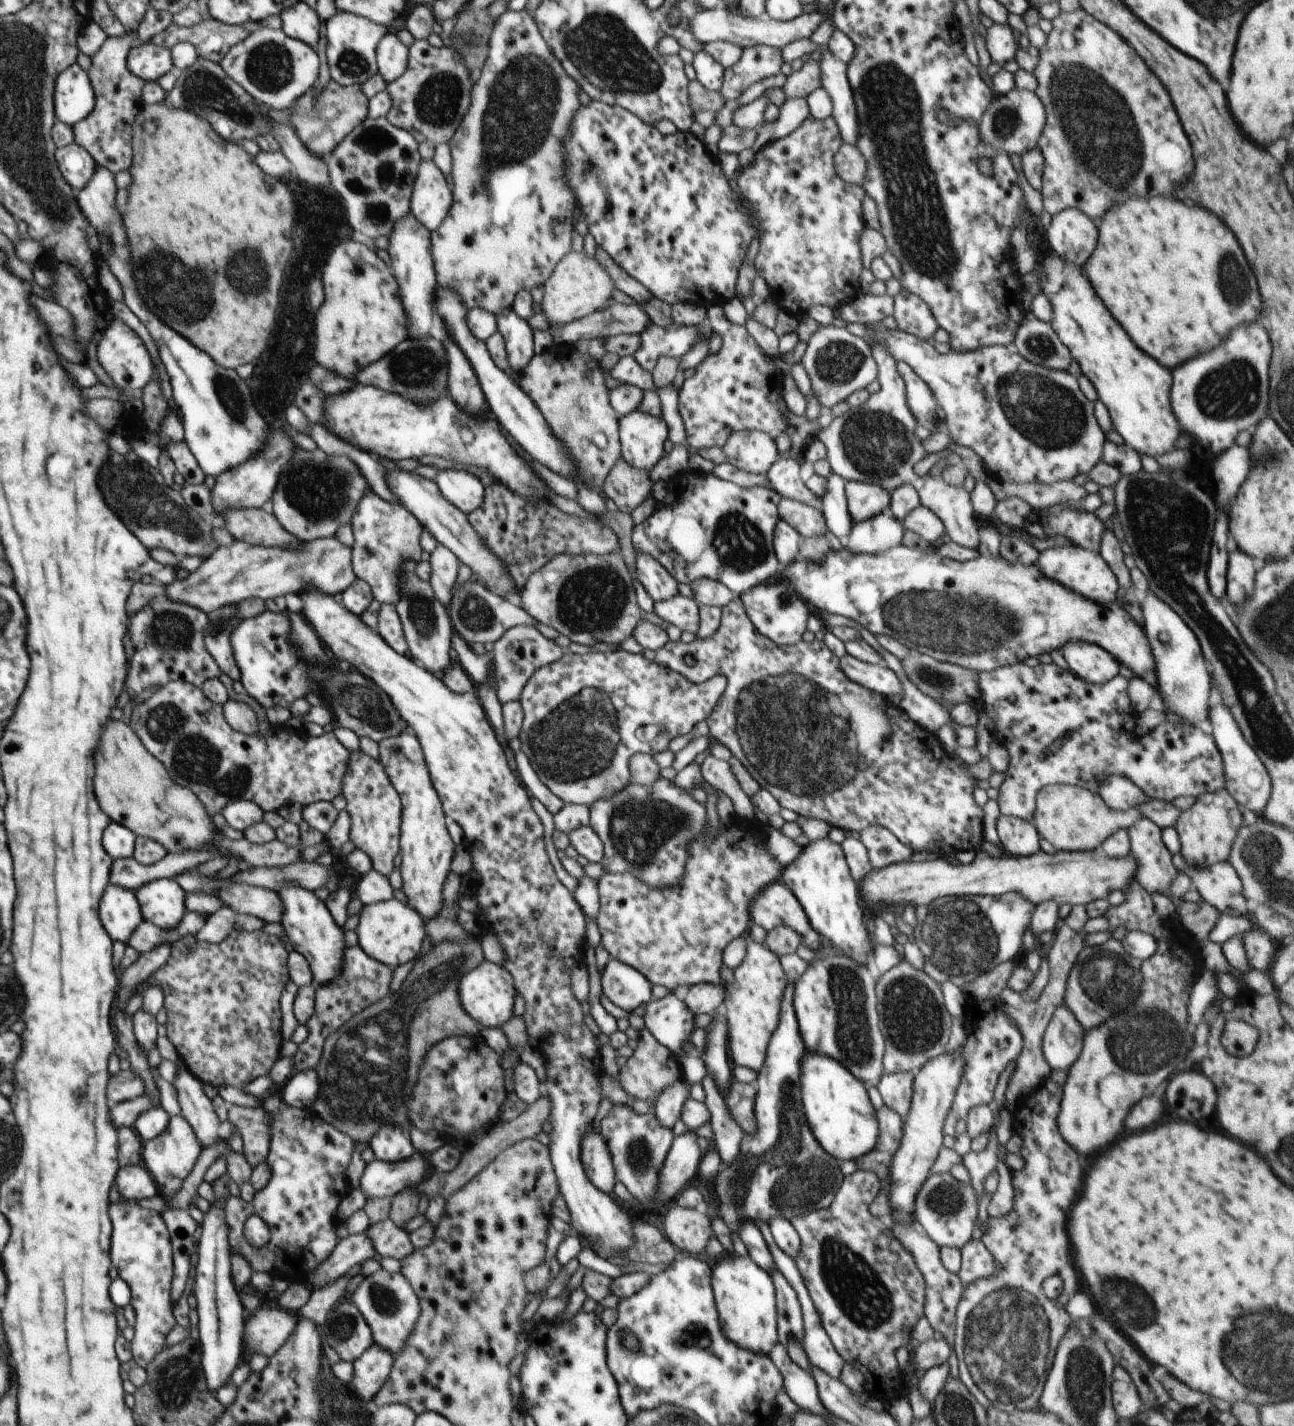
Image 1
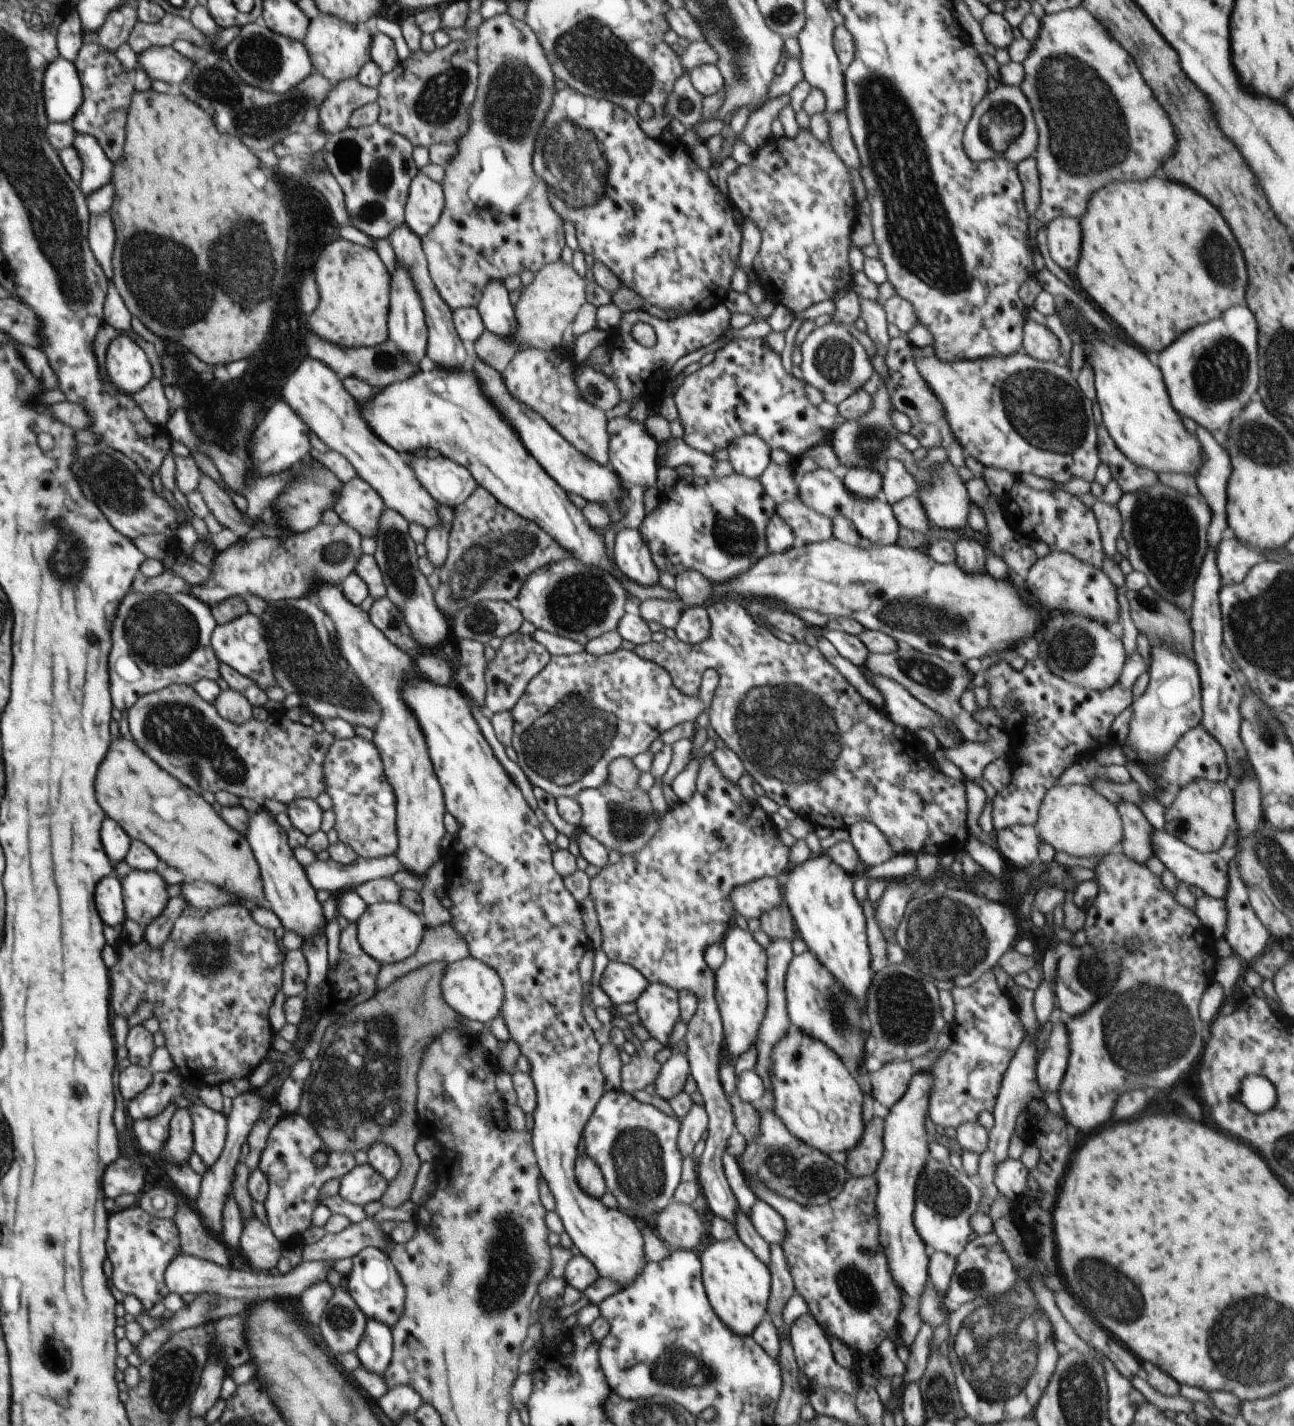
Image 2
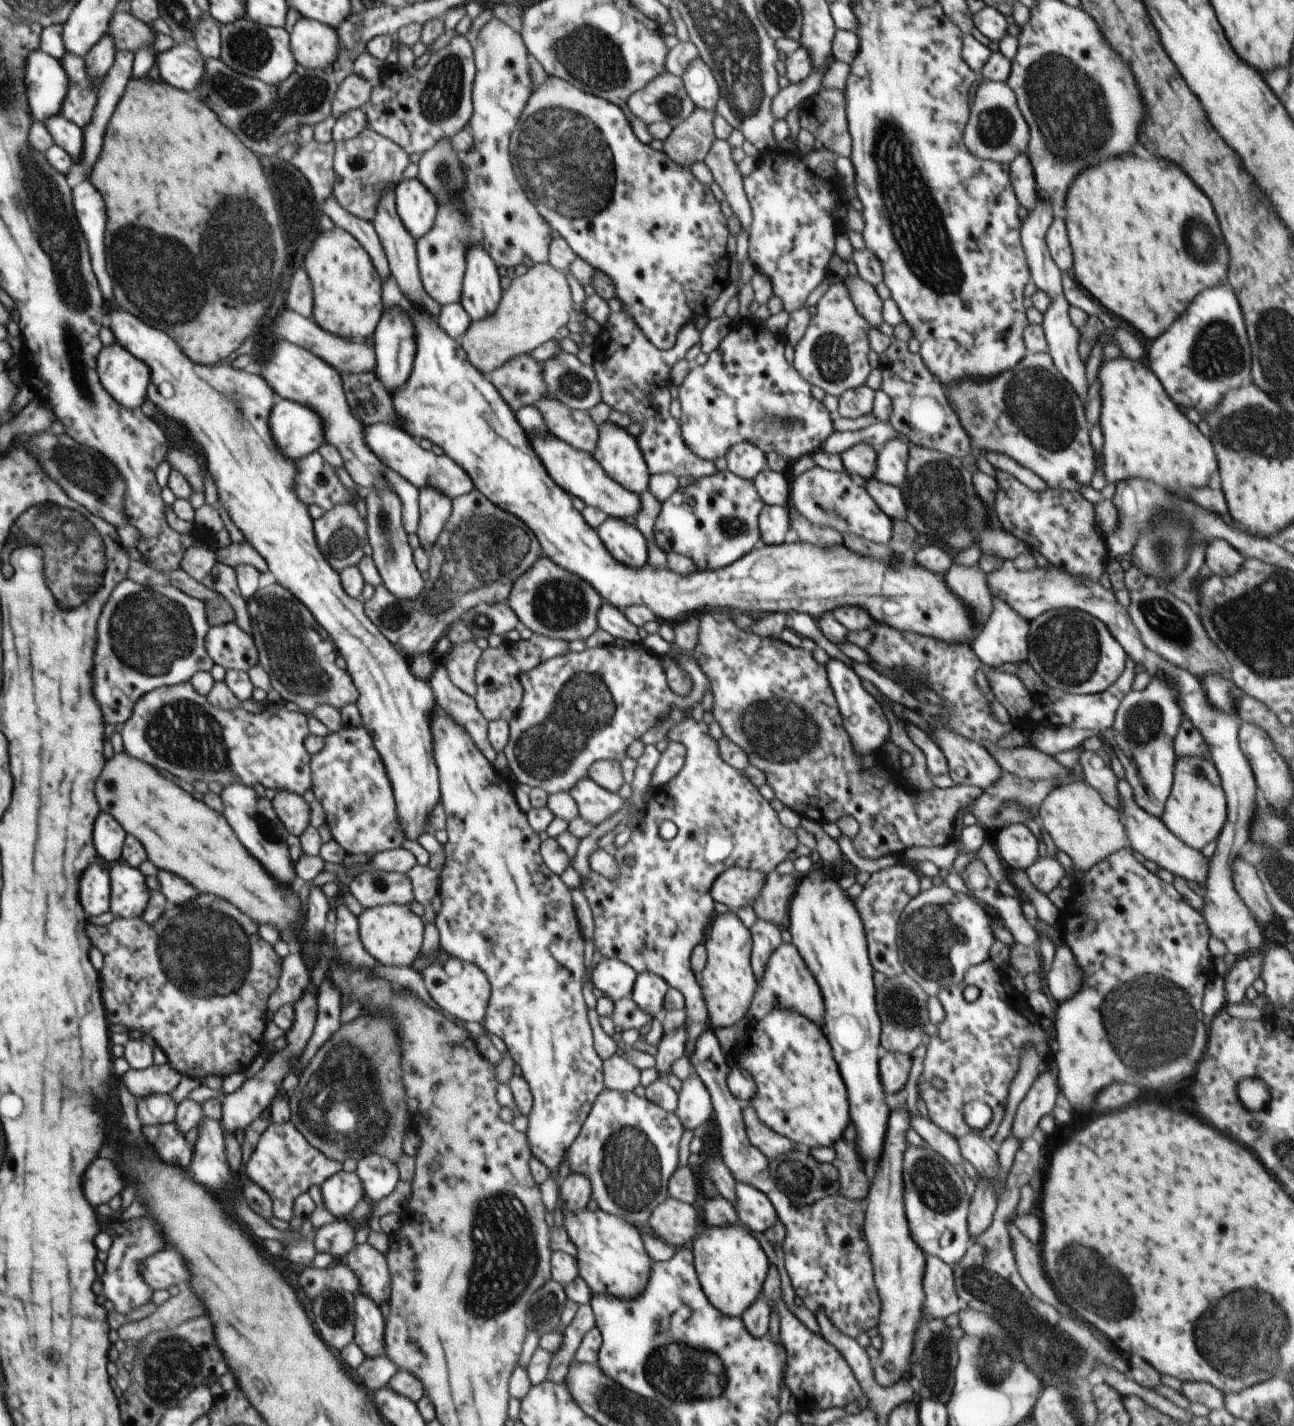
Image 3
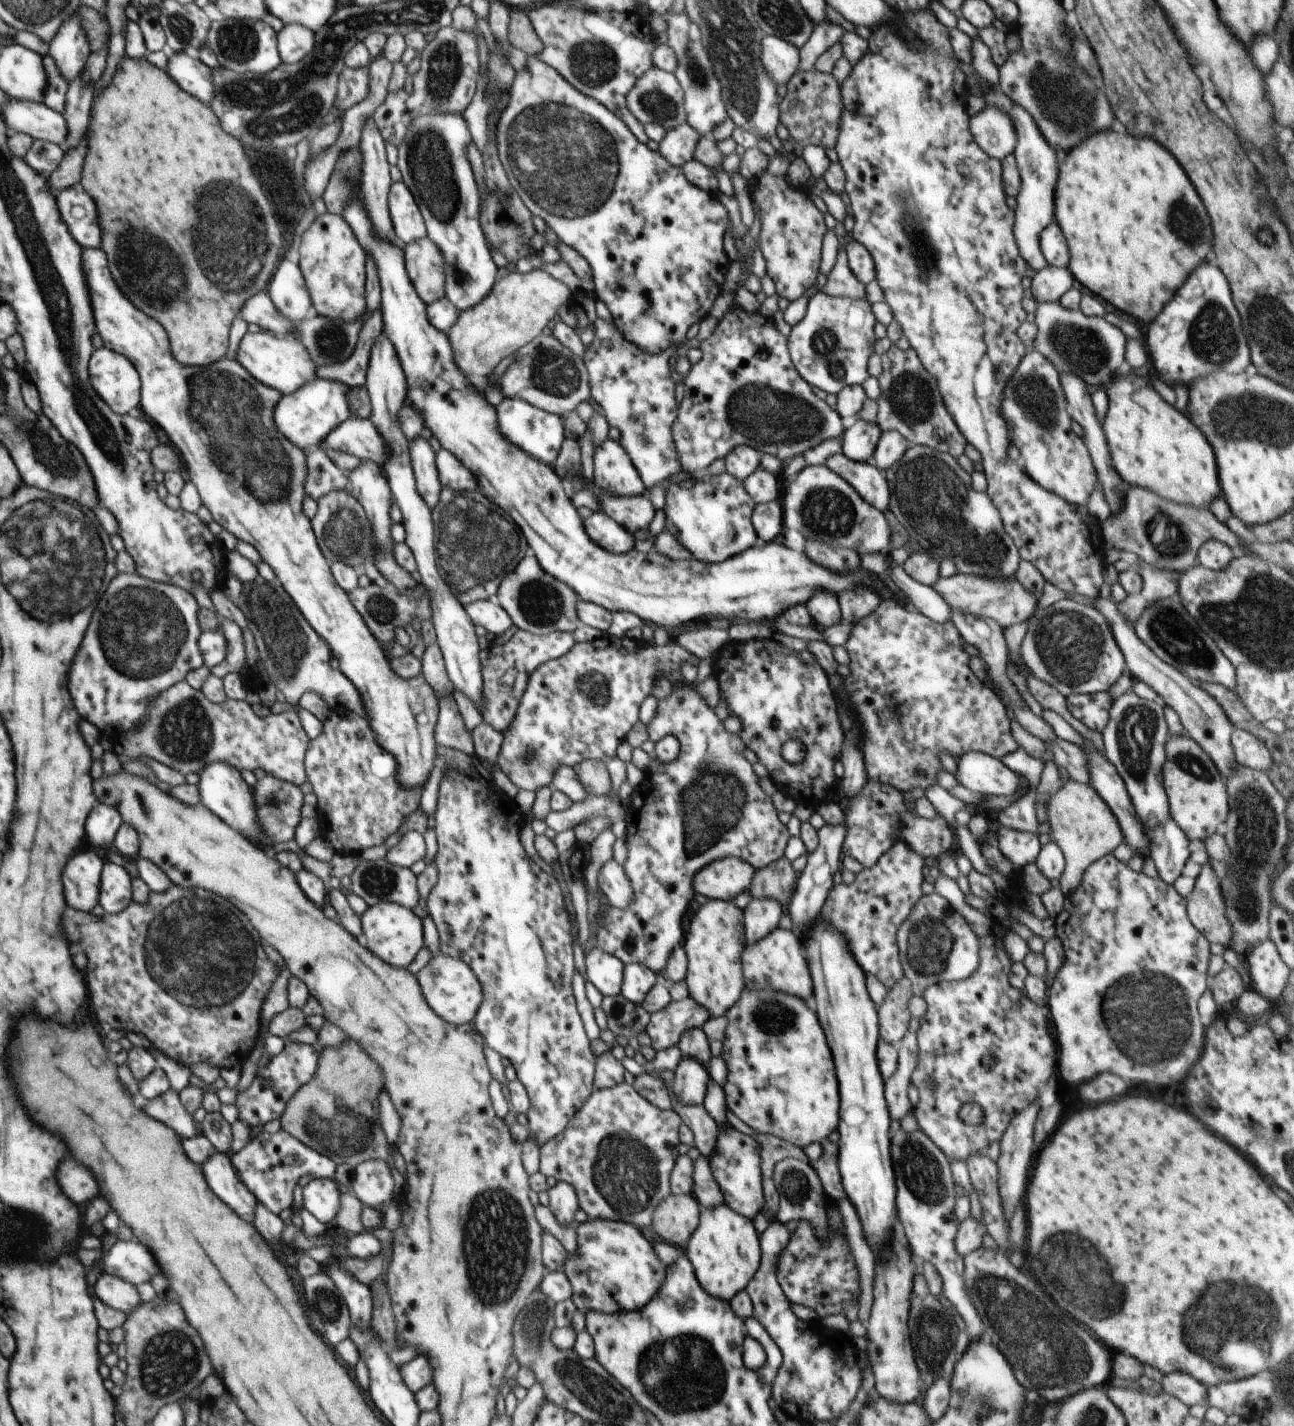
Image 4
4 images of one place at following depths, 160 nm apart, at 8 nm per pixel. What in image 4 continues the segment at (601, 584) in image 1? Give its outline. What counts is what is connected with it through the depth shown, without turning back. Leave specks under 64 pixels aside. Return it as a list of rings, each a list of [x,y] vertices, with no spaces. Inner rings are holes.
[[[534,556],[523,558],[516,568],[502,579],[493,599],[499,602],[504,610],[507,610],[513,624],[518,629],[540,636],[556,631],[573,634],[581,622],[577,615],[577,604],[580,598],[576,591],[565,582],[542,570]]]

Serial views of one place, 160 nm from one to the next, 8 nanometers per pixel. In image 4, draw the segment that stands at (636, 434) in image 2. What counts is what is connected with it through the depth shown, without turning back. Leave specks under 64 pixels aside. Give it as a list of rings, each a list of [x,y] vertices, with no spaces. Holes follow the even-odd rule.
[[[607,437],[595,448],[593,458],[593,482],[597,487],[618,496],[647,494],[644,481],[619,440]]]

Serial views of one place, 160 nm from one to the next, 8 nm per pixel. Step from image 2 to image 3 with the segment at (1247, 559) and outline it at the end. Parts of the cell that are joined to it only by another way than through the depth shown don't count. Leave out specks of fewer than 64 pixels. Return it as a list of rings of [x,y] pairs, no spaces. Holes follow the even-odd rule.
[[[1213,539],[1206,545],[1204,562],[1214,575],[1232,576],[1244,564],[1244,556],[1226,540]]]

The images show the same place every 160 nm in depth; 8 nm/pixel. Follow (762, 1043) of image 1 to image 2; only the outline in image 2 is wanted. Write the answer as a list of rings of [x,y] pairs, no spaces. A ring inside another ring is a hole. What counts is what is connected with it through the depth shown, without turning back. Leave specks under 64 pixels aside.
[[[740,921],[734,922],[728,928],[728,932],[726,932],[726,936],[724,936],[721,943],[726,955],[720,968],[714,971],[715,998],[724,1028],[726,1048],[730,1054],[738,1057],[744,1055],[752,1046],[755,1046],[760,1024],[762,1024],[768,1007],[768,1000],[766,1000],[766,949],[754,940],[753,934]]]

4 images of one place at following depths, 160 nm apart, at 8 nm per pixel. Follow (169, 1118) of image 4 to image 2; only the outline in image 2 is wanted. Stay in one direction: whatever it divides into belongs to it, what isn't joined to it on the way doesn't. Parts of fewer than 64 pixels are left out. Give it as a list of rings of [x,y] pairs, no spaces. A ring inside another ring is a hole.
[[[156,1072],[149,1088],[128,1102],[128,1116],[134,1120],[154,1118],[164,1112],[174,1098],[184,1096],[184,1080],[174,1072]]]

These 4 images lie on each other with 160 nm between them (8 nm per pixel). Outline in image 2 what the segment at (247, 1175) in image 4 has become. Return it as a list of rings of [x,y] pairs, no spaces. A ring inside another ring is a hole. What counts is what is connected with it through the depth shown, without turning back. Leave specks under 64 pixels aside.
[[[292,1113],[283,1116],[283,1118],[270,1130],[266,1147],[260,1156],[258,1168],[269,1183],[269,1192],[264,1202],[266,1213],[268,1216],[269,1226],[276,1238],[284,1246],[294,1245],[300,1241],[300,1234],[304,1230],[312,1227],[312,1213],[320,1204],[320,1189],[328,1180],[342,1178],[344,1174],[348,1174],[352,1168],[355,1168],[356,1162],[354,1156],[350,1152],[332,1152],[328,1150],[328,1146],[320,1140],[318,1132],[314,1126],[304,1119],[300,1114]],[[316,1152],[323,1152],[327,1155],[328,1161],[325,1167],[319,1168],[313,1162]]]

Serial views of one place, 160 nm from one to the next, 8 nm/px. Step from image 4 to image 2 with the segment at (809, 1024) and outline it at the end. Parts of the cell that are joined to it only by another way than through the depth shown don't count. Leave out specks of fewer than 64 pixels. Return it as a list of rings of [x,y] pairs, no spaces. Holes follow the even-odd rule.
[[[791,1027],[784,1036],[772,1046],[772,1066],[770,1066],[770,1082],[772,1082],[772,1110],[784,1122],[788,1132],[802,1140],[804,1144],[819,1152],[829,1155],[831,1152],[847,1152],[860,1143],[864,1133],[862,1120],[863,1092],[846,1066],[840,1062],[836,1052],[828,1048],[824,1042],[808,1036]]]

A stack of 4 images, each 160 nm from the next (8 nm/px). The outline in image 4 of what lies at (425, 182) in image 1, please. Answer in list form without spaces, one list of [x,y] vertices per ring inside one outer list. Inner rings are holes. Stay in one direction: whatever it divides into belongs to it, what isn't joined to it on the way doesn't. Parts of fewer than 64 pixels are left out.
[[[402,181],[392,183],[389,211],[395,233],[402,245],[427,236],[427,226],[416,206],[415,196]]]

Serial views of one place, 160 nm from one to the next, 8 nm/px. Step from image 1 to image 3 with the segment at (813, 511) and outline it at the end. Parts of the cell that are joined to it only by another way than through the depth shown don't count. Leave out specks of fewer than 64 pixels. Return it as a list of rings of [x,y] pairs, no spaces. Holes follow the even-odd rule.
[[[788,507],[790,526],[798,533],[799,542],[814,544],[820,548],[836,548],[844,545],[843,536],[828,527],[816,526],[810,520]]]

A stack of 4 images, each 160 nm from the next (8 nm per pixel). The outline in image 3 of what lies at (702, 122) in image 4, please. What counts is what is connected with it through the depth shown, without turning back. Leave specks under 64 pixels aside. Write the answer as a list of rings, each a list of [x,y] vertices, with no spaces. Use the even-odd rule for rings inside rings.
[[[694,58],[684,70],[681,79],[688,98],[694,102],[695,108],[702,108],[716,113],[719,100],[719,85],[712,75],[710,65],[699,58]]]

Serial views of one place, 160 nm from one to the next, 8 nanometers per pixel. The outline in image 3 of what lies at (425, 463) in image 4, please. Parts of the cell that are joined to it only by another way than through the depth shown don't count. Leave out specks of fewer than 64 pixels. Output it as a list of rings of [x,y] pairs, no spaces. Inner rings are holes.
[[[422,486],[418,492],[420,519],[416,534],[421,548],[430,554],[434,542],[440,538],[452,515],[452,501],[446,494],[432,486]]]

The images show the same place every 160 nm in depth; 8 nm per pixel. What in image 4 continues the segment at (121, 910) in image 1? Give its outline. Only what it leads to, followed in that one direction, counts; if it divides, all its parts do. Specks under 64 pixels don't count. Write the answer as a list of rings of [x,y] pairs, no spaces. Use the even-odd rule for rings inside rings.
[[[84,850],[72,858],[72,864],[68,864],[68,872],[64,872],[64,888],[68,888],[68,904],[72,908],[90,912],[96,904],[99,904],[103,864],[102,858],[94,850]]]

